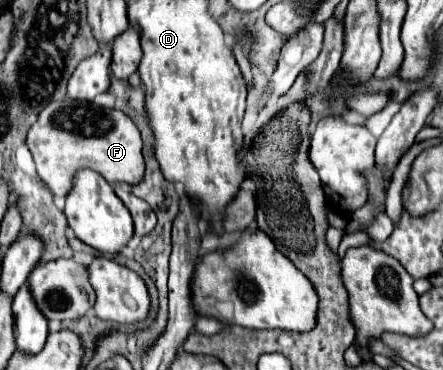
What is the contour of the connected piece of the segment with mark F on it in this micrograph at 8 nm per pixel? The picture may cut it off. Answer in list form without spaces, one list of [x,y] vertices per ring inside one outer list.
[[[62,100],[50,102],[28,132],[26,146],[34,156],[38,178],[54,196],[66,196],[72,188],[72,176],[80,168],[102,174],[108,182],[136,184],[144,172],[142,138],[134,122],[120,110],[102,108],[92,102]]]

